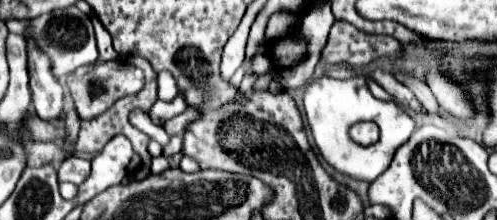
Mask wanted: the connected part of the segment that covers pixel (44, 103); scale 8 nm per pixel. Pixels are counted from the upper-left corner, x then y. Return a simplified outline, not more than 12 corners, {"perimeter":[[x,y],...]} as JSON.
{"perimeter":[[35,44],[29,48],[33,108],[43,120],[63,114],[63,88]]}

